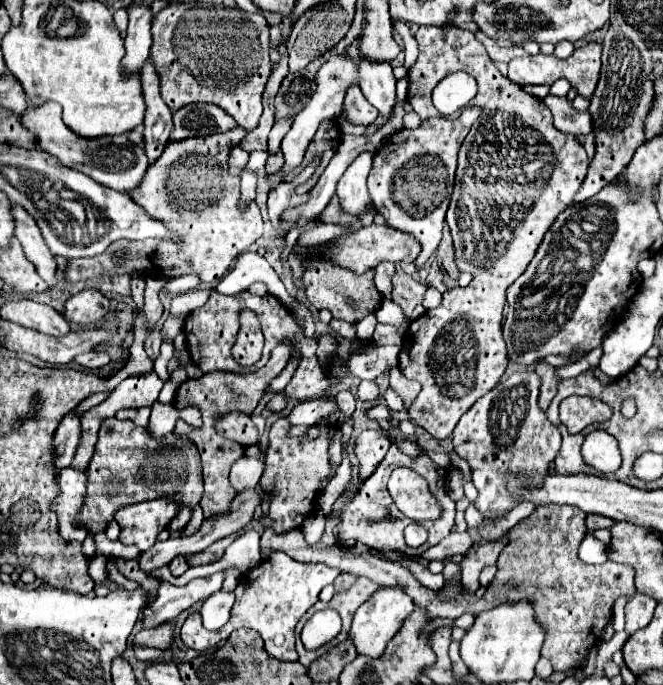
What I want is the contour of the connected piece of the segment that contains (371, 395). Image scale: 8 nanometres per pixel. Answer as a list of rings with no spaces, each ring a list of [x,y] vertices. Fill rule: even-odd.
[[[361,381],[357,389],[357,397],[363,401],[377,401],[379,399],[379,387],[375,381]]]

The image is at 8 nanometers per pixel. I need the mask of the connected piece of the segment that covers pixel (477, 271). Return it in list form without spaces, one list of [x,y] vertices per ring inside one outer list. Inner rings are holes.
[[[419,27],[415,33],[419,41],[419,57],[409,69],[409,85],[407,101],[421,117],[421,121],[429,117],[437,117],[439,111],[433,107],[431,93],[433,87],[453,71],[465,71],[473,75],[479,83],[479,93],[471,105],[483,109],[483,117],[471,127],[471,133],[461,145],[459,151],[459,171],[471,171],[471,175],[457,175],[453,197],[447,209],[447,225],[453,235],[455,245],[455,265],[459,271],[469,271],[473,281],[465,288],[455,288],[443,293],[443,301],[439,307],[429,309],[415,321],[411,321],[403,349],[399,353],[399,369],[407,379],[415,379],[421,383],[421,393],[409,407],[409,417],[429,431],[437,439],[451,437],[459,417],[485,393],[489,393],[501,379],[507,367],[507,349],[501,335],[501,315],[505,307],[505,291],[507,287],[525,273],[527,265],[537,253],[545,233],[553,225],[559,213],[563,213],[575,199],[585,175],[589,157],[583,145],[573,135],[563,135],[553,127],[553,117],[545,103],[537,97],[523,93],[513,81],[501,75],[493,61],[487,57],[485,47],[475,39],[471,31],[451,27],[447,33],[441,33],[441,27]],[[475,157],[479,157],[479,167],[475,167]]]

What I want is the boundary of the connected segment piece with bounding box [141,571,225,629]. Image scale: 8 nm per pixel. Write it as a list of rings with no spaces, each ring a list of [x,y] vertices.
[[[215,573],[211,577],[199,577],[187,583],[185,587],[175,587],[169,581],[157,579],[159,589],[153,603],[149,603],[143,609],[141,627],[143,629],[155,629],[167,621],[173,621],[181,611],[193,607],[199,599],[207,599],[215,591],[221,589],[221,583],[225,579],[225,573]]]

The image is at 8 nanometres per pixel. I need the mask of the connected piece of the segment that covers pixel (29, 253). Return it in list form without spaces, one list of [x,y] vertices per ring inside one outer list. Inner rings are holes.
[[[19,205],[11,207],[13,223],[15,223],[15,237],[21,241],[25,257],[35,265],[37,273],[47,285],[55,285],[55,257],[49,253],[49,249],[43,243],[43,237],[37,229],[37,223],[33,217],[21,209]]]

